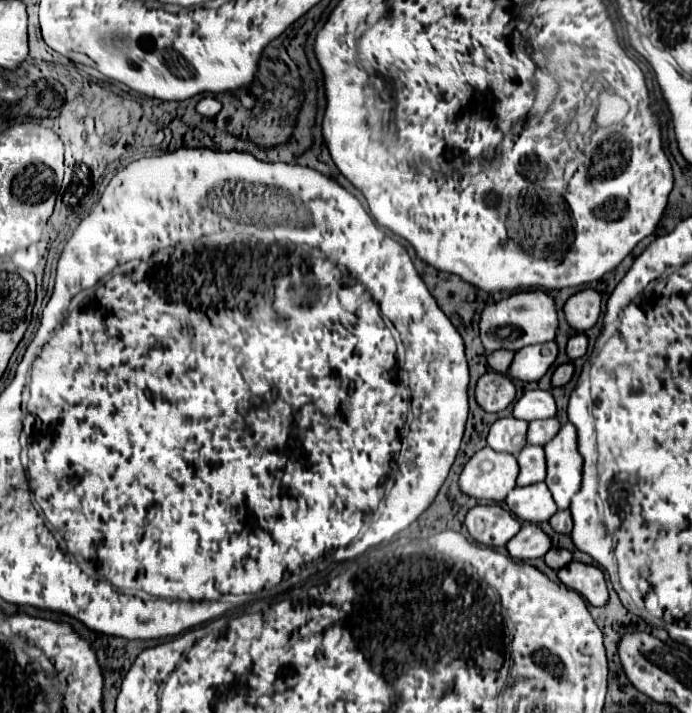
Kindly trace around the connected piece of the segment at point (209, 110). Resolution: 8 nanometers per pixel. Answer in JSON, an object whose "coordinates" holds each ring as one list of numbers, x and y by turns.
{"coordinates":[[203,97,199,103,197,103,197,111,205,117,213,117,221,111,221,103,215,97]]}

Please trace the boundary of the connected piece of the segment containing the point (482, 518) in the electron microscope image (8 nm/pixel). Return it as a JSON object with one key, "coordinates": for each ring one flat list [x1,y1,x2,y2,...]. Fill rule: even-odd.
{"coordinates":[[499,505,473,507,467,513,465,525,477,543,489,547,505,547,507,541,513,539,521,529,521,521,517,521,509,511]]}

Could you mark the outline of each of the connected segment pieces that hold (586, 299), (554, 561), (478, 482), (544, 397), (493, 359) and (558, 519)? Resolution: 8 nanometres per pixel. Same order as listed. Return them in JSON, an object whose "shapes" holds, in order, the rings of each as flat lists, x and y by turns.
{"shapes":[[[587,287,571,295,565,303,565,317,577,331,591,329,601,313,601,293]],[[553,547,553,549,545,555,545,563,547,563,551,569,555,569,555,571,567,567,567,563,571,563,571,561,573,561,573,555,571,555,567,549,557,549,557,547]],[[485,447,465,465,459,477,459,487,463,493,475,499,505,501,509,491,513,491,517,485,517,475,519,463,515,455]],[[535,389,535,391,523,393,523,397,515,403,513,415,523,421,535,421,535,419,555,417,555,411,557,407,555,407,555,399,551,391]],[[499,349,499,351,493,351,491,355,487,355,487,361,489,365,499,371,499,373,505,373,513,361,513,355,515,351,507,351,507,349]],[[557,511,553,517,551,517,551,527,559,533,569,533,573,529,573,521,571,521,571,513,569,511]]]}

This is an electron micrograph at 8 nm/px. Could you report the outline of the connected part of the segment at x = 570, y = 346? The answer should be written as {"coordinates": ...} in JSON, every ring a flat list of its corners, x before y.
{"coordinates":[[577,333,567,343,567,355,571,359,579,359,579,357,583,357,587,353,587,347,589,347,589,337,585,333]]}

